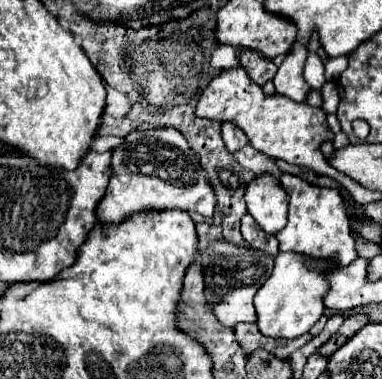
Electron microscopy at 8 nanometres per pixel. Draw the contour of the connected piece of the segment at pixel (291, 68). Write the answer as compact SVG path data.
M296 43L274 77L276 91L298 103L304 103L308 93L312 91L312 87L304 79L304 63L306 63L306 47Z

